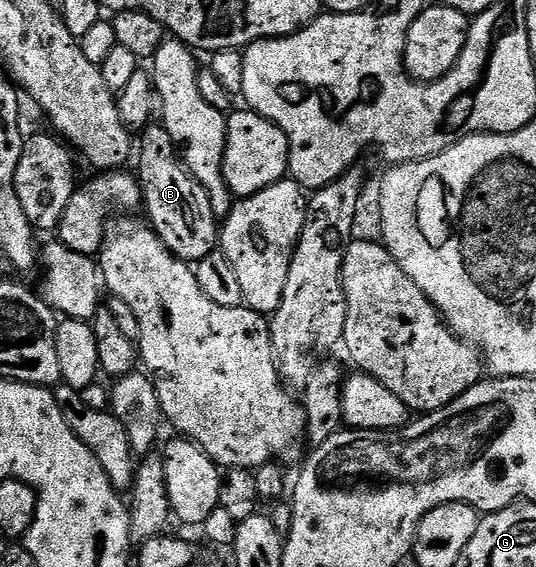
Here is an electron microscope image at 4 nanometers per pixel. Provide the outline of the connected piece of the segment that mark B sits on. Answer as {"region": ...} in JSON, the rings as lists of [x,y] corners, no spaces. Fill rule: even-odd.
{"region":[[[157,123],[150,124],[140,130],[141,142],[135,145],[135,161],[137,157],[137,169],[135,176],[141,182],[141,199],[143,210],[149,218],[148,224],[160,241],[167,246],[170,251],[181,261],[196,263],[207,255],[211,255],[219,245],[219,219],[211,211],[211,199],[197,180],[187,172],[182,158],[175,152],[172,139],[167,135],[167,131]]]}

